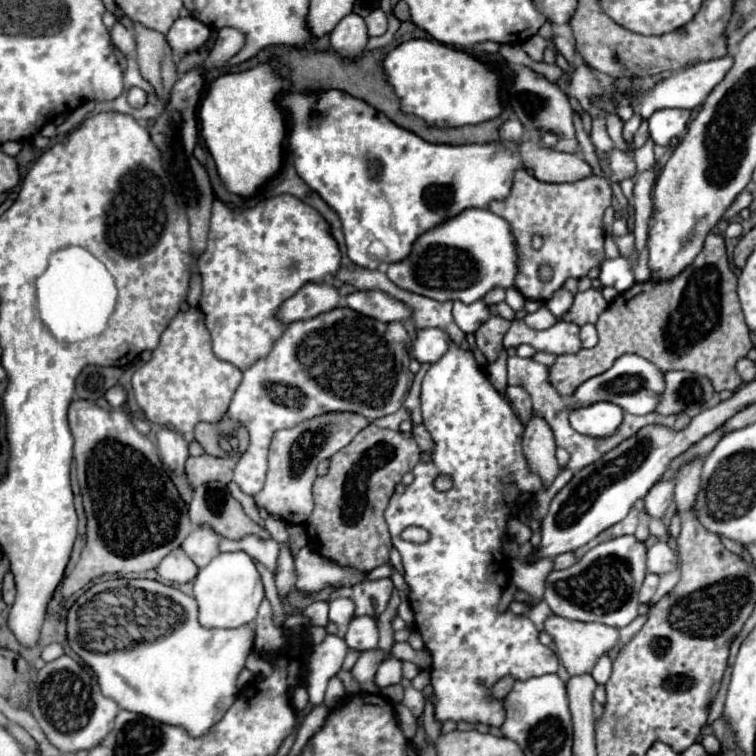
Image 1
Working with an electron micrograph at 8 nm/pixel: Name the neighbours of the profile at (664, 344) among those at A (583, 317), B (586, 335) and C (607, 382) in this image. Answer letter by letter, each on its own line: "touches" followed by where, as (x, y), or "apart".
A: touches (601, 313)
B: touches (597, 340)
C: touches (613, 364)

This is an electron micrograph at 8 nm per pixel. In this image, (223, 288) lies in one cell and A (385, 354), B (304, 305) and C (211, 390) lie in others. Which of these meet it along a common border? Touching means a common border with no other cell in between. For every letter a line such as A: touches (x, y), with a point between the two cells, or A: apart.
A: touches (268, 353)
B: touches (293, 296)
C: touches (211, 343)

